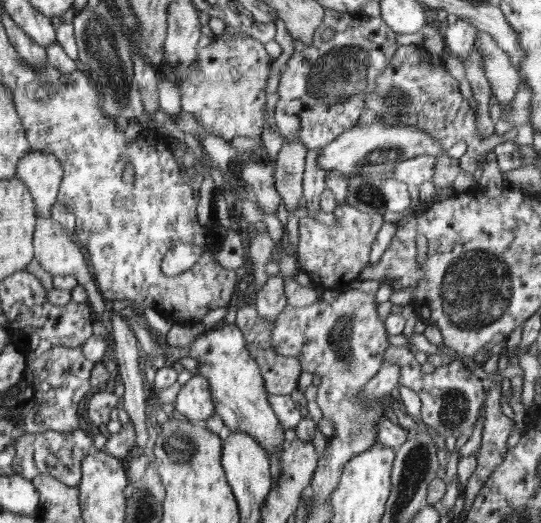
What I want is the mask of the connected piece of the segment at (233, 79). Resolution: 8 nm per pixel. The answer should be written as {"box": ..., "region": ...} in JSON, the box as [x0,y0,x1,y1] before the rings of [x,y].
{"box":[179,33,273,140],"region":[[[233,33],[213,37],[210,44],[199,49],[199,70],[191,73],[185,82],[179,83],[180,104],[183,110],[192,113],[206,132],[214,133],[226,140],[235,137],[258,139],[263,131],[263,114],[266,110],[265,87],[273,60],[265,51],[264,44],[255,40],[251,34]]]}

